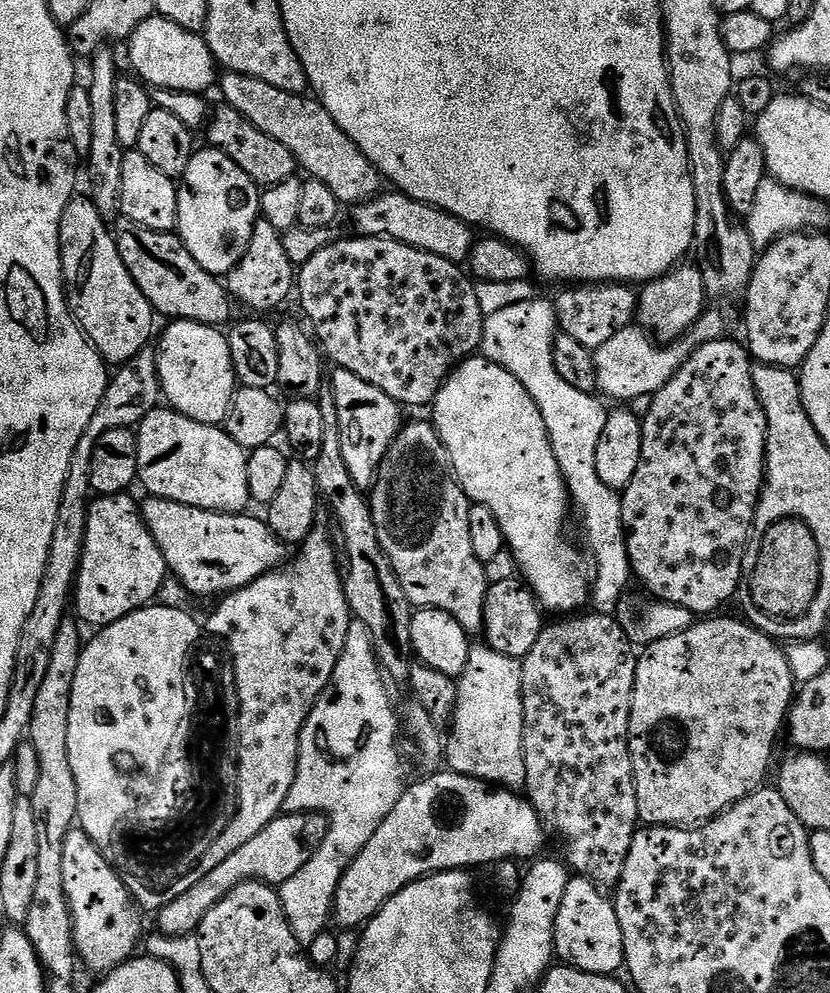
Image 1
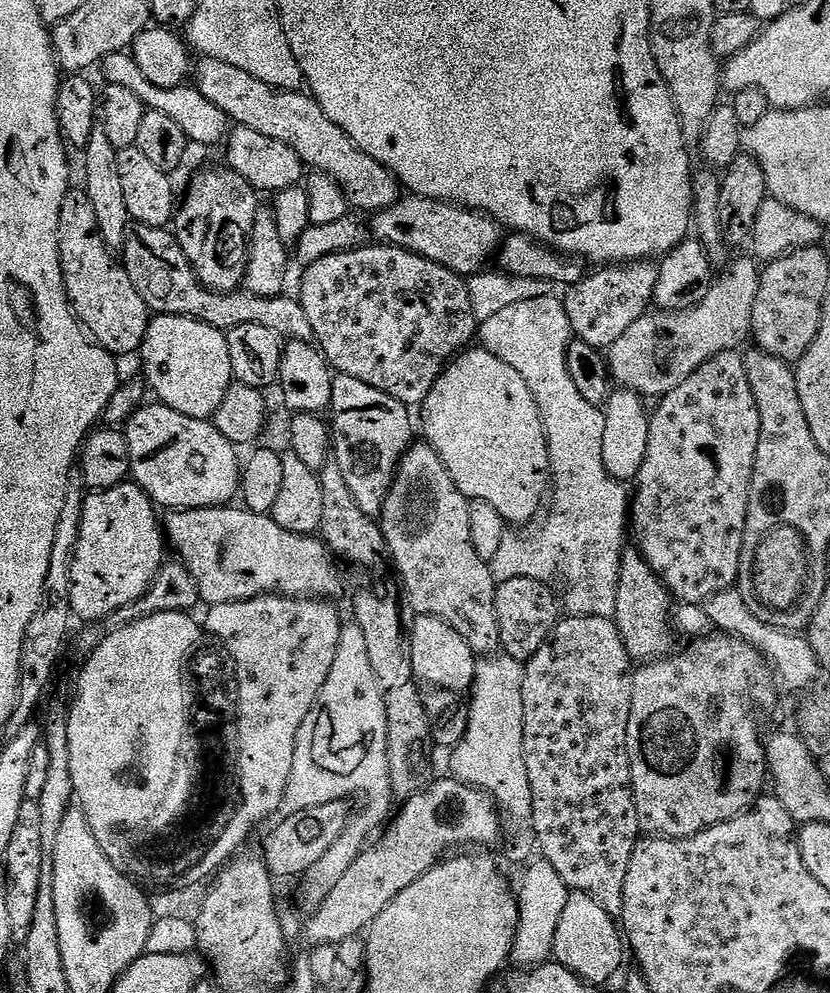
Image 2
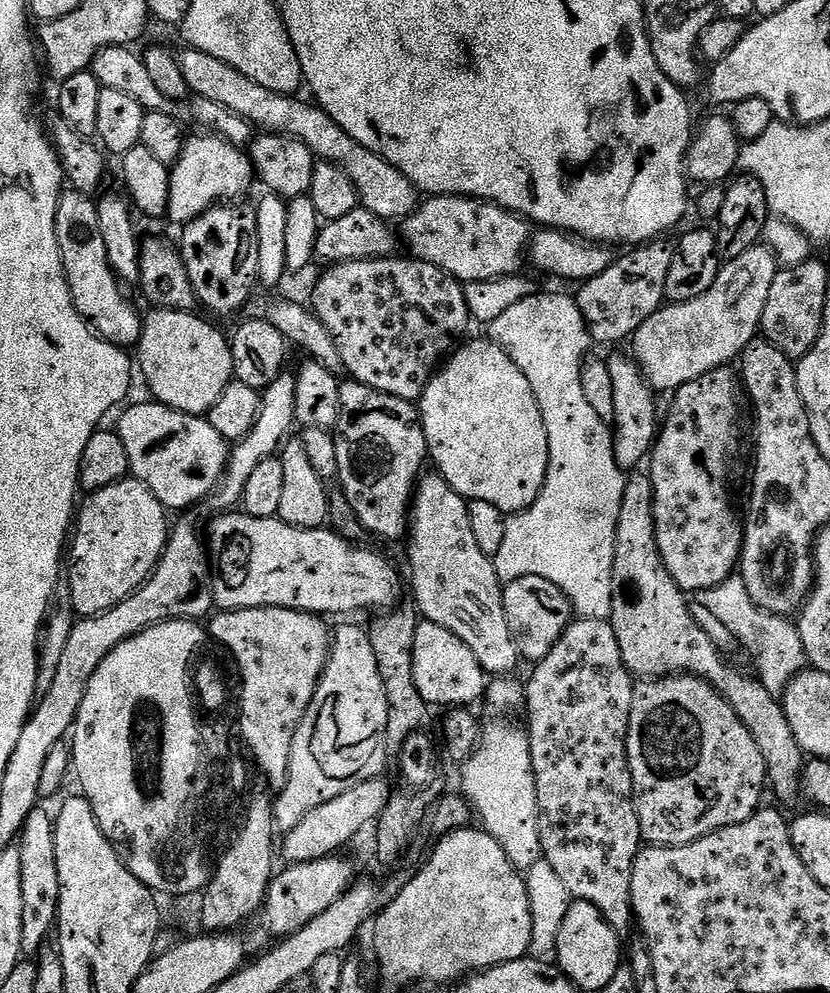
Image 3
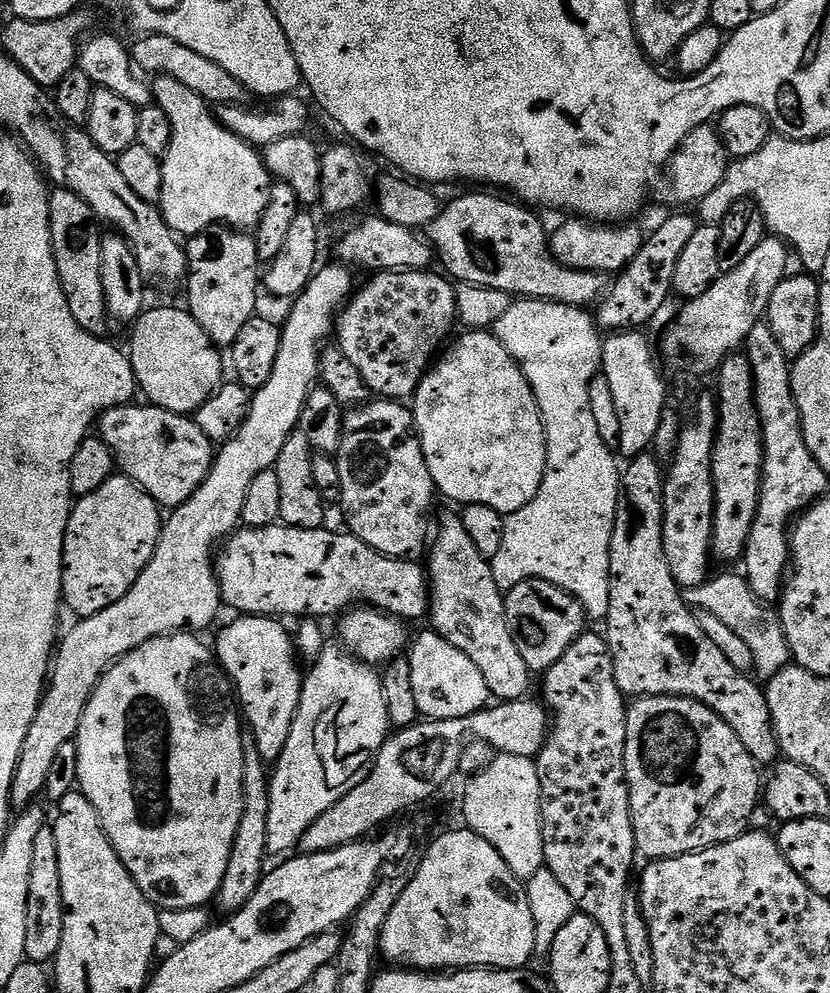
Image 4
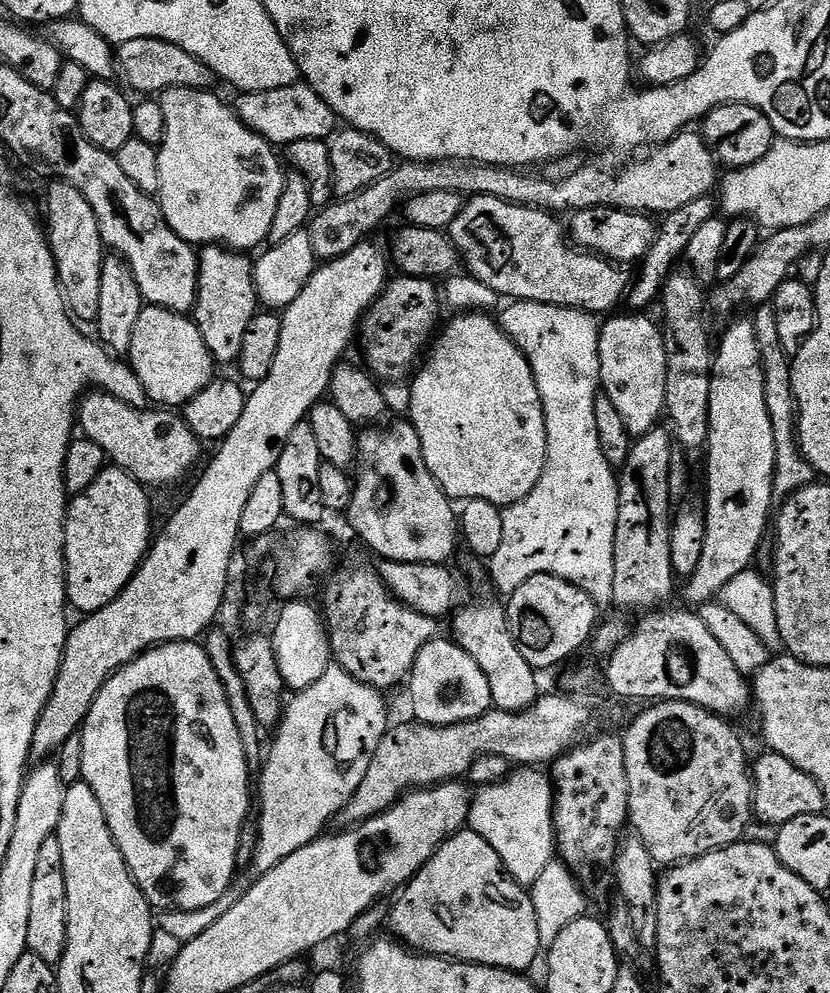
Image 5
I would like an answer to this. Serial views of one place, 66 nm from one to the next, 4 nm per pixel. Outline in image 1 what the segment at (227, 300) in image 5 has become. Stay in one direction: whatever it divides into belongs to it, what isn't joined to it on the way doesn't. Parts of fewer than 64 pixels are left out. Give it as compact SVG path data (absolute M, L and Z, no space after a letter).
M203 147L193 151L184 175L178 180L176 232L202 270L224 278L239 266L250 246L252 228L260 216L261 189L234 158L226 158L217 148Z

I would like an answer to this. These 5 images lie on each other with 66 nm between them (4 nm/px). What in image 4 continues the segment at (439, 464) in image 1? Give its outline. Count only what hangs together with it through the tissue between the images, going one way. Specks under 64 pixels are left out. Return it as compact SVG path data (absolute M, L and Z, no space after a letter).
M455 511L448 512L441 518L436 534L434 530L434 535L431 537L430 547L426 552L427 556L426 571L430 589L431 627L439 636L446 638L450 646L458 646L458 650L462 650L462 654L466 654L466 658L470 658L470 662L474 662L474 666L482 670L482 678L486 678L489 693L497 701L525 699L529 695L530 673L526 662L522 662L522 654L518 654L518 646L514 646L514 638L506 622L505 593L501 592L498 582L494 582L491 563L482 554L478 554L474 541L470 539L470 534L466 534L460 517Z

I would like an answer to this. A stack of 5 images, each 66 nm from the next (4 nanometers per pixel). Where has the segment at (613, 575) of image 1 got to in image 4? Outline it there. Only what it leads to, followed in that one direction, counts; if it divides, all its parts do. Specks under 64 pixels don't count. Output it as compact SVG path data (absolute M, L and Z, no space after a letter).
M461 283L456 288L456 308L459 323L468 330L486 330L494 327L494 334L502 346L511 354L522 374L532 387L538 402L540 417L546 434L546 471L538 494L522 510L507 513L502 534L502 547L490 561L494 582L498 582L501 592L507 594L511 588L523 580L549 580L564 592L575 597L585 610L589 620L605 621L610 604L609 548L616 521L616 507L620 497L621 465L616 465L617 457L613 449L602 442L594 414L590 414L590 382L601 371L600 349L602 333L596 327L591 311L583 307L560 304L558 301L513 298L513 295Z

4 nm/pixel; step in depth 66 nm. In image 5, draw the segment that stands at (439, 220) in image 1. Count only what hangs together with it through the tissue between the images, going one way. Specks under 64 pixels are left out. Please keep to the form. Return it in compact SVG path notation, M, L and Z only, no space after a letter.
M473 196L464 205L464 208L459 212L457 218L451 223L448 229L448 237L453 245L455 245L457 252L459 252L461 261L467 270L467 273L484 284L492 288L499 294L499 297L508 300L522 300L542 302L544 305L558 305L559 308L580 309L583 312L590 312L592 315L601 315L600 312L606 312L612 309L619 301L620 303L625 299L627 291L631 285L631 277L627 276L627 271L621 267L612 264L611 261L605 260L603 257L598 257L592 253L587 253L583 250L576 249L567 240L562 224L556 222L557 217L550 212L541 208L530 208L524 205L508 204L506 201L498 198L489 198L487 196Z

